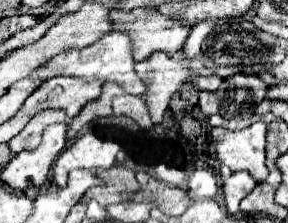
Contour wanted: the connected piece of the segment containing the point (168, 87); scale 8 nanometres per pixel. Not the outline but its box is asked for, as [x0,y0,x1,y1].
[138,52,224,124]

